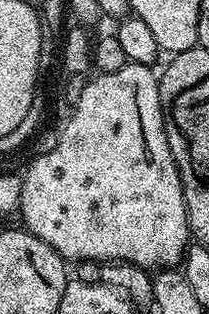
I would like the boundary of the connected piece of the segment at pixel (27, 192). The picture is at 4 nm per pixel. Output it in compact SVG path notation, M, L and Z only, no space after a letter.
M130 63L125 64L119 71L113 74L99 73L92 76L90 80L86 82L84 90L81 91L80 99L73 105L70 110L71 118L67 121L67 126L63 129L63 134L59 137L59 142L52 147L48 153L43 153L31 166L28 167L27 173L22 174L23 187L21 189L21 199L19 200L19 208L17 210L18 216L23 216L22 224L33 235L37 235L37 239L45 239L45 243L49 243L49 247L53 247L53 251L57 251L64 259L71 263L78 263L81 261L98 261L100 263L110 263L112 261L124 261L130 265L136 265L142 269L148 271L162 271L165 269L175 269L176 266L184 260L185 254L189 248L189 242L192 240L191 228L187 222L187 208L185 207L185 195L183 194L183 184L181 183L181 175L177 171L177 163L173 159L173 151L169 151L169 139L165 135L165 127L163 126L163 108L159 102L159 82L156 74L151 74L152 70L146 65L132 65Z

